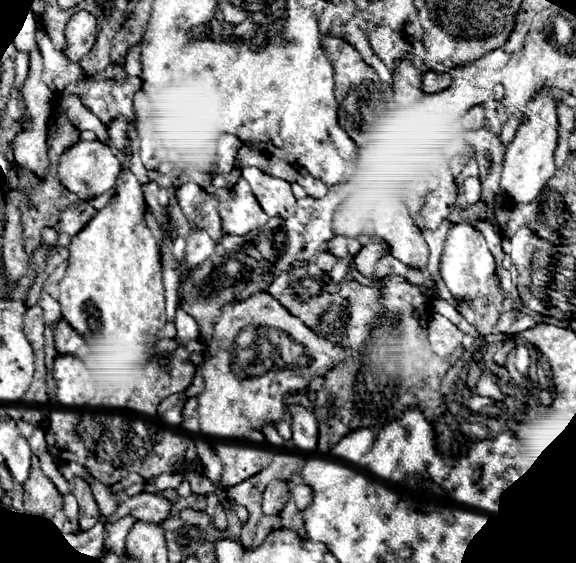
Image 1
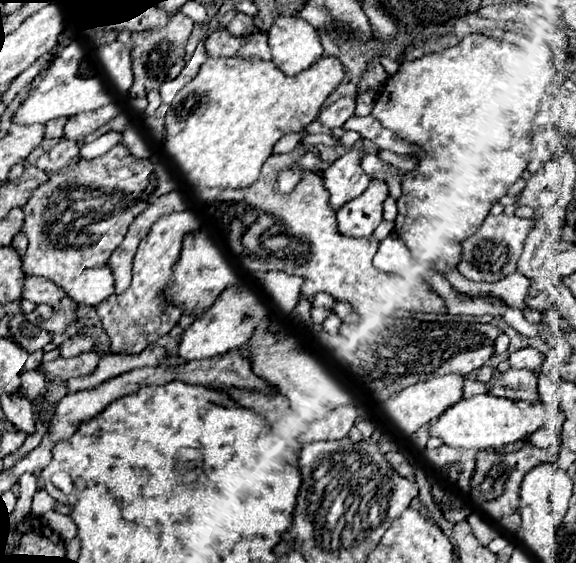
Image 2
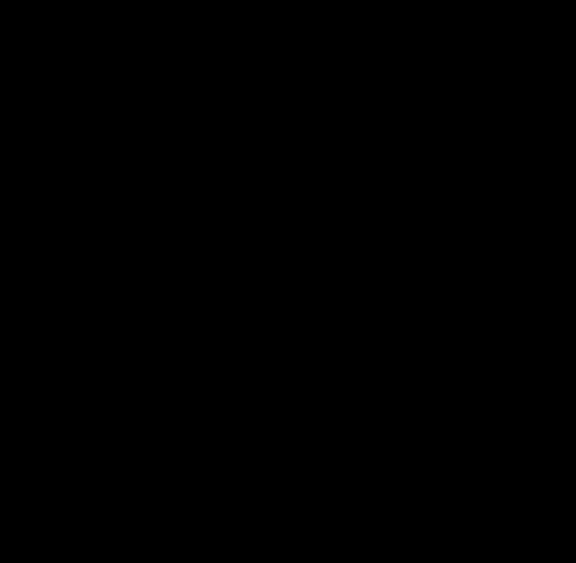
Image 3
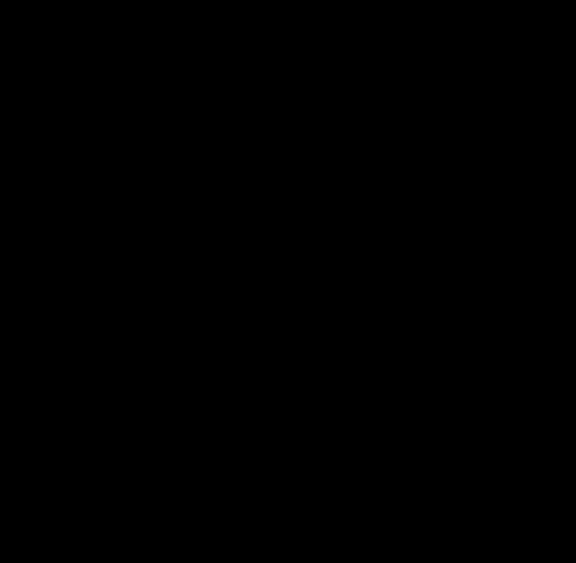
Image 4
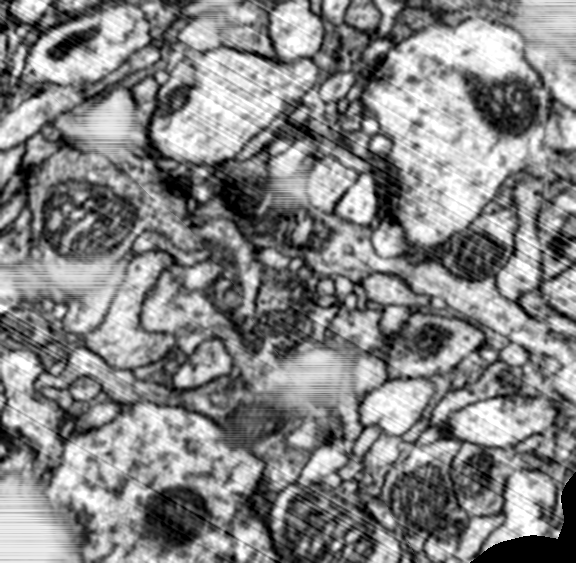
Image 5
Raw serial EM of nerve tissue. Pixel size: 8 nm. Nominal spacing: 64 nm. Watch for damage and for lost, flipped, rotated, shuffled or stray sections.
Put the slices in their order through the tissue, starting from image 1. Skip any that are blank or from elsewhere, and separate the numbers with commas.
1, 5, 2

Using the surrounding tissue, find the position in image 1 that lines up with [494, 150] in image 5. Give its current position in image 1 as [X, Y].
[284, 40]

